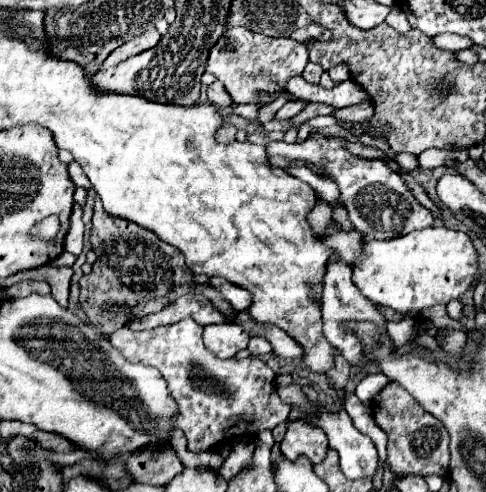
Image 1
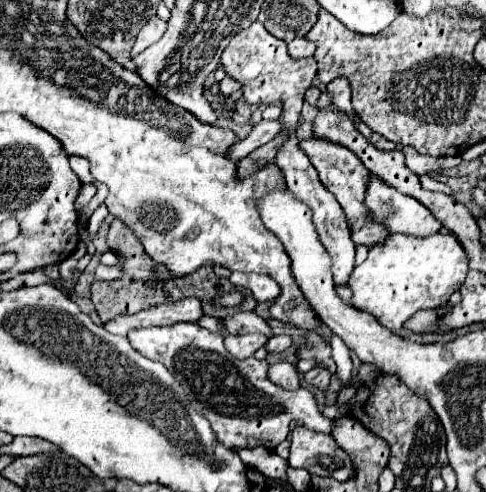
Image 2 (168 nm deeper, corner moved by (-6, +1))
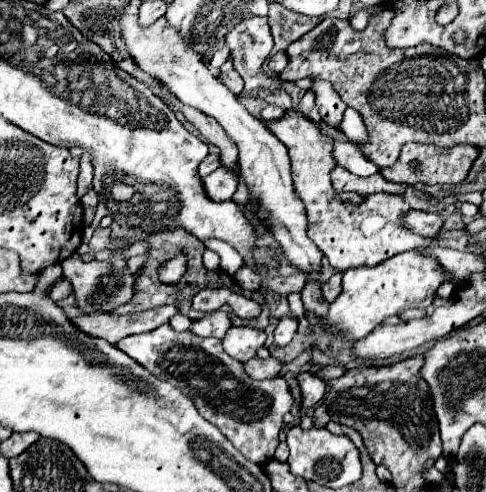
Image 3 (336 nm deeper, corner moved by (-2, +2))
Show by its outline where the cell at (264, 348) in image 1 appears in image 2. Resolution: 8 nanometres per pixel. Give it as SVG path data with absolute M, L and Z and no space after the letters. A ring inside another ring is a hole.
M274 335L272 339L268 339L266 349L268 349L268 353L282 353L282 351L286 351L290 345L292 345L292 339L290 339L288 335Z

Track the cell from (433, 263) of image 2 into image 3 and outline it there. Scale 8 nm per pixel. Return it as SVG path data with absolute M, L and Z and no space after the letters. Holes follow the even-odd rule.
M422 250L396 254L378 266L358 266L354 270L346 270L342 278L342 294L330 304L330 312L324 322L336 332L344 332L348 338L360 340L382 324L384 318L398 316L408 308L432 306L444 276L444 266L434 256L426 256Z

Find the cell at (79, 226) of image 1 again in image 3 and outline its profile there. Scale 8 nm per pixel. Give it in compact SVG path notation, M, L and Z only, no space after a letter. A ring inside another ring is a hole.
M60 276L60 278L54 282L52 290L50 290L50 298L52 298L52 300L62 300L62 298L66 298L66 296L70 296L70 284Z

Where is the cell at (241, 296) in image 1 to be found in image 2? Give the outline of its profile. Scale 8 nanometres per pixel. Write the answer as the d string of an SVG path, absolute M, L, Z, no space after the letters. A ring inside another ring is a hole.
M234 271L230 277L232 285L240 285L246 291L250 291L254 295L256 301L268 301L268 299L276 299L280 295L280 285L270 279L268 275L256 275L256 273L238 273Z

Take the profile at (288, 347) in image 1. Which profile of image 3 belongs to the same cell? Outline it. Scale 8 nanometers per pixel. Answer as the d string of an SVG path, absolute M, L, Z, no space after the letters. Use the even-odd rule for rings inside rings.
M214 312L214 314L206 314L200 320L194 320L194 324L192 324L190 330L194 334L200 334L202 338L206 338L206 336L224 338L230 328L232 328L230 316L226 312Z

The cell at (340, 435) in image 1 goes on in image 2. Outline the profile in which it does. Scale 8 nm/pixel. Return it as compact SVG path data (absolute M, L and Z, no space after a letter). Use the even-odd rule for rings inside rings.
M174 323L168 327L146 327L128 333L130 345L150 361L160 361L182 385L194 409L210 421L214 433L230 449L254 449L266 447L274 451L288 435L288 425L300 421L306 427L332 433L334 419L326 419L314 395L298 387L286 391L266 379L268 363L254 357L238 361L228 355L224 337L220 333L206 331L196 323Z

